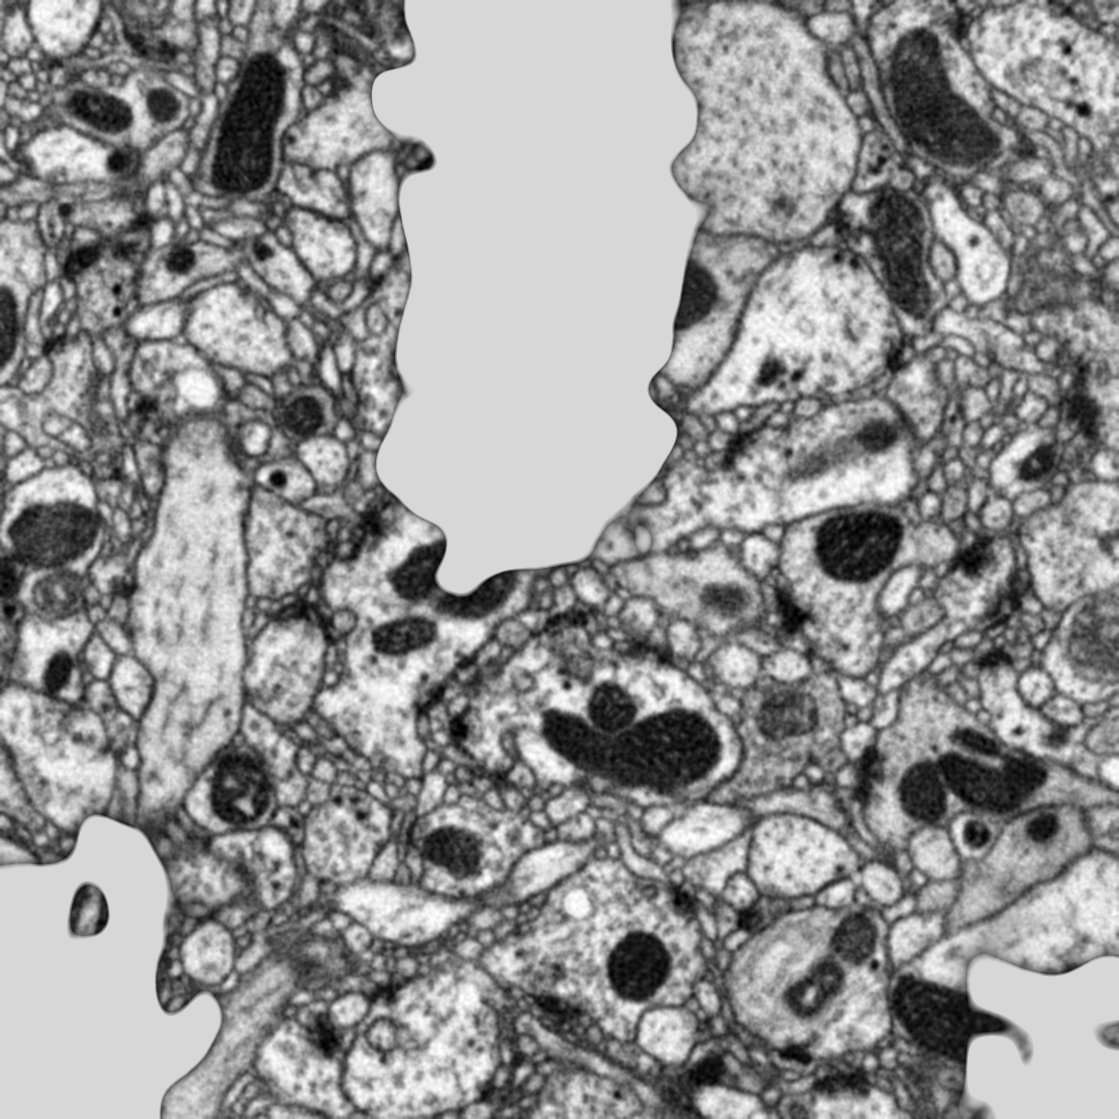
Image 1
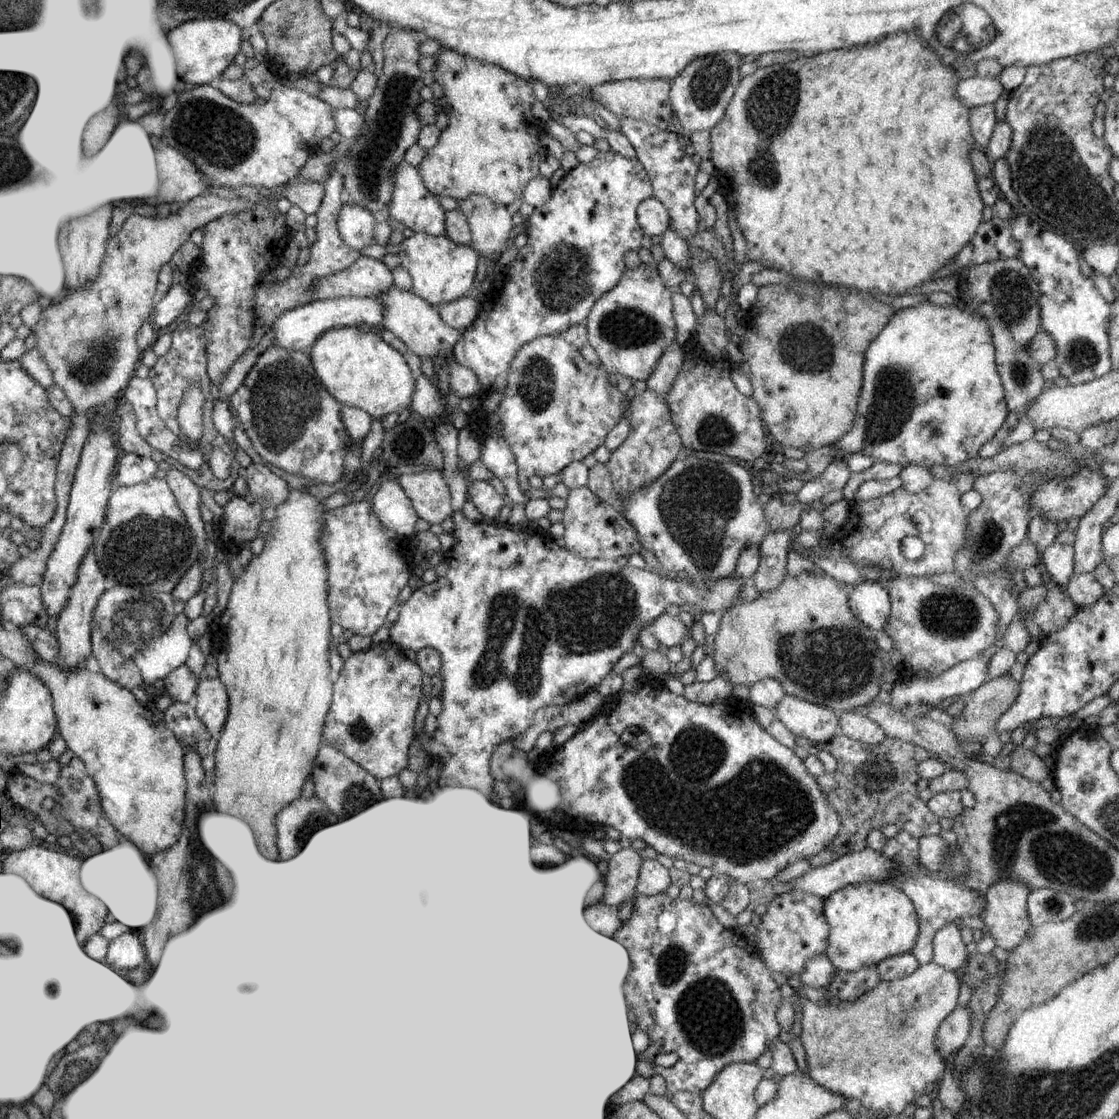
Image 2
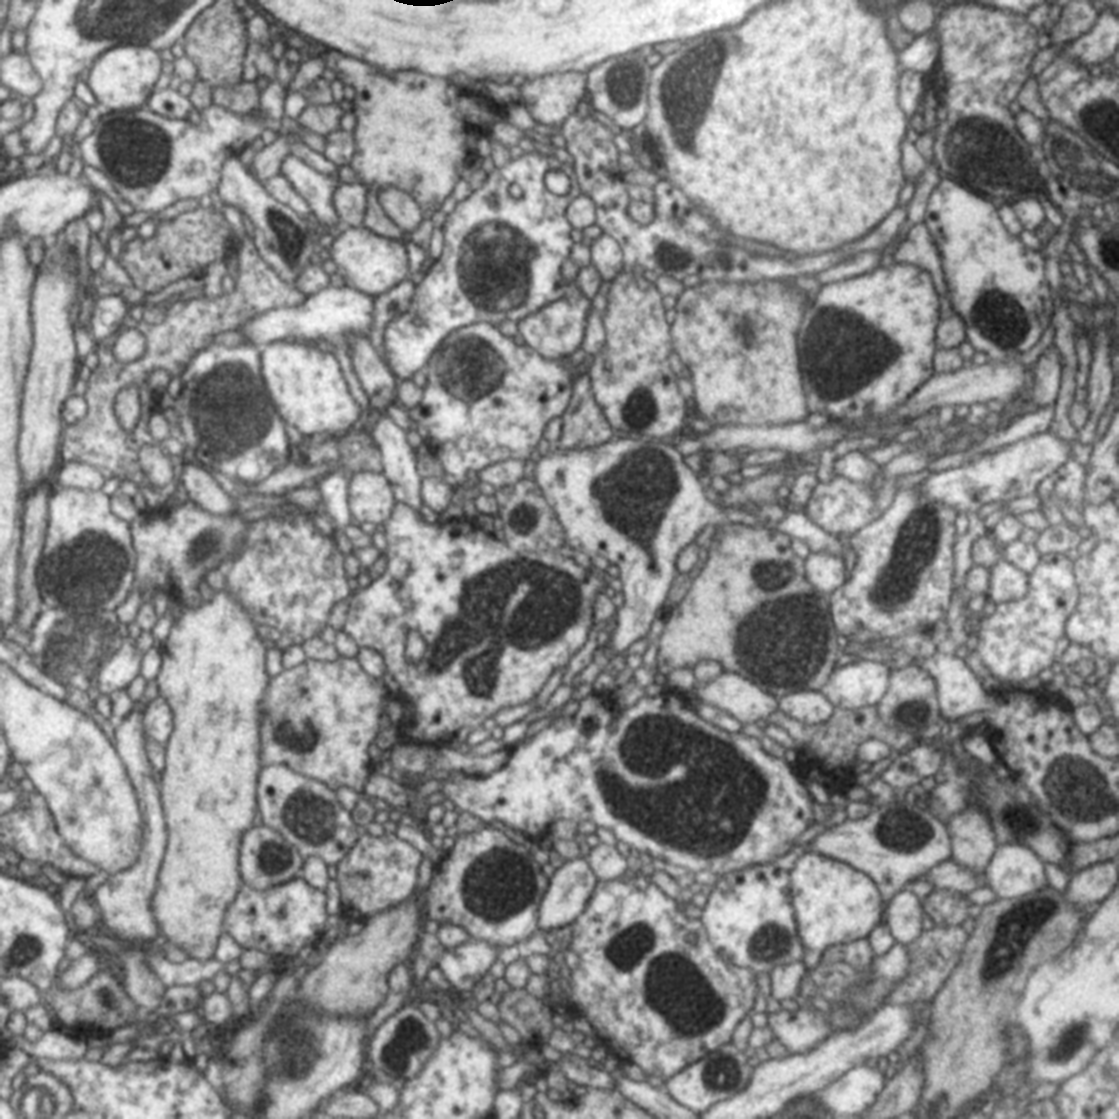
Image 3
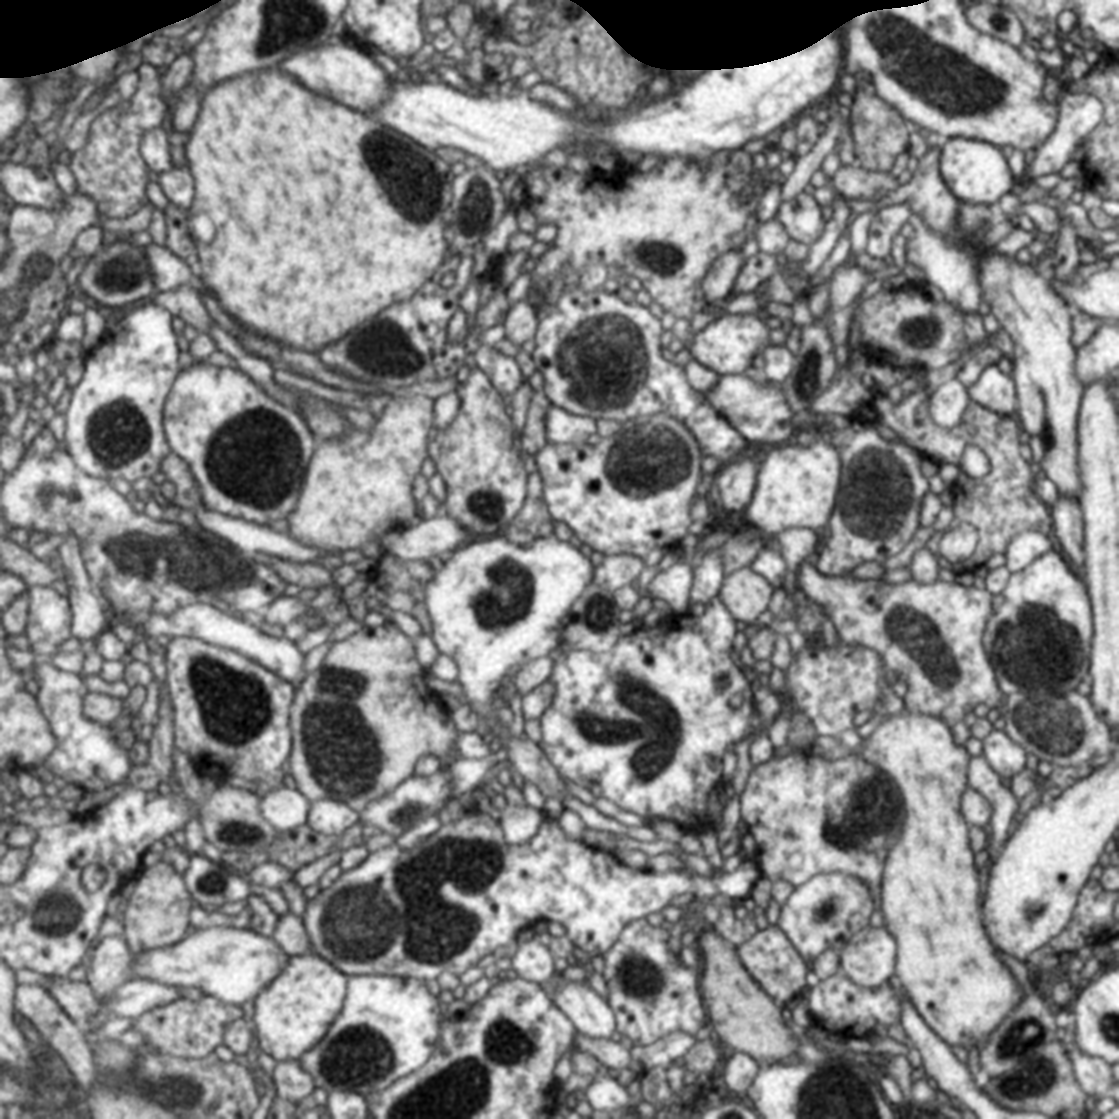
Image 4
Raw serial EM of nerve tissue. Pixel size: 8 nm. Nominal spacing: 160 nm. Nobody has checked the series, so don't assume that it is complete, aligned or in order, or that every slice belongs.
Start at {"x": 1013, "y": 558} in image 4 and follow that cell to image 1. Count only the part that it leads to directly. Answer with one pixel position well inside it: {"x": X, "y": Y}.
{"x": 28, "y": 463}

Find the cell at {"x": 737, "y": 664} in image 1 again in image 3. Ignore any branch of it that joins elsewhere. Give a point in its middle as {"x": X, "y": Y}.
{"x": 734, "y": 694}

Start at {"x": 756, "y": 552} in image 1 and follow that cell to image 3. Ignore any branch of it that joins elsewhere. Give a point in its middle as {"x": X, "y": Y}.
{"x": 826, "y": 571}

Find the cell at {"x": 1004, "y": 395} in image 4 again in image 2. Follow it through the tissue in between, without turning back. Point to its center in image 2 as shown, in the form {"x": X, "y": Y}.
{"x": 176, "y": 301}

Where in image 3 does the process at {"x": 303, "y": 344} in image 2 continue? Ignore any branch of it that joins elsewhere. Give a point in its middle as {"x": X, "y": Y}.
{"x": 335, "y": 314}

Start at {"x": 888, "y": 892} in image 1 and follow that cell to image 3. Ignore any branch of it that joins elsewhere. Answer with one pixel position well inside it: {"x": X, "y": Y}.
{"x": 903, "y": 914}

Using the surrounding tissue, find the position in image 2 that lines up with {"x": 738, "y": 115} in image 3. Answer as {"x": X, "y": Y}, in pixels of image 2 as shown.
{"x": 815, "y": 133}

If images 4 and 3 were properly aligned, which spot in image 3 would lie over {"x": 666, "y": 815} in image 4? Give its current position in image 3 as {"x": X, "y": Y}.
{"x": 461, "y": 720}

